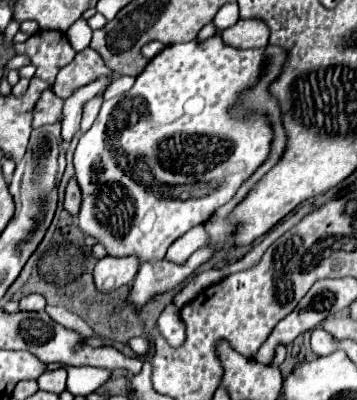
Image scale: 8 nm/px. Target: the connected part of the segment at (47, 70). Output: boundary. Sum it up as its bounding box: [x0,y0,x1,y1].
[16,31,76,83]

